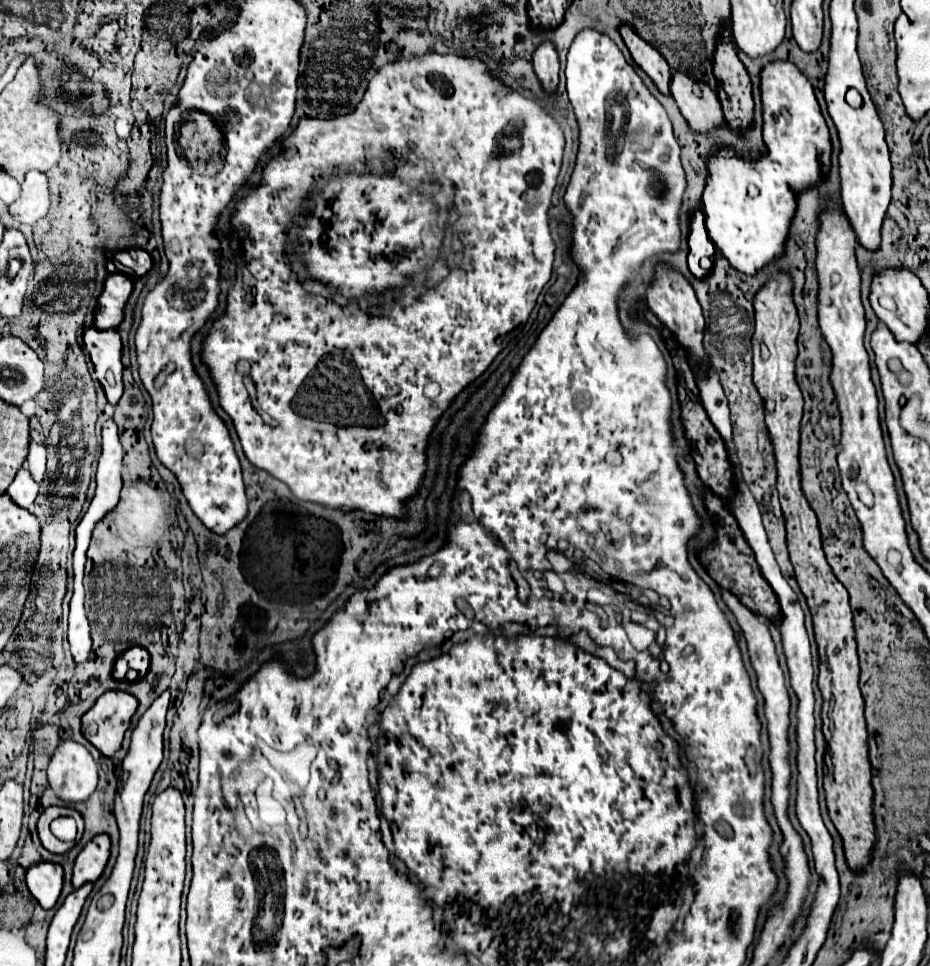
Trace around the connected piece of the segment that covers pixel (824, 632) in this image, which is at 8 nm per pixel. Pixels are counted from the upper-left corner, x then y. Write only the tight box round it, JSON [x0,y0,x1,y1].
[752,274,874,866]

